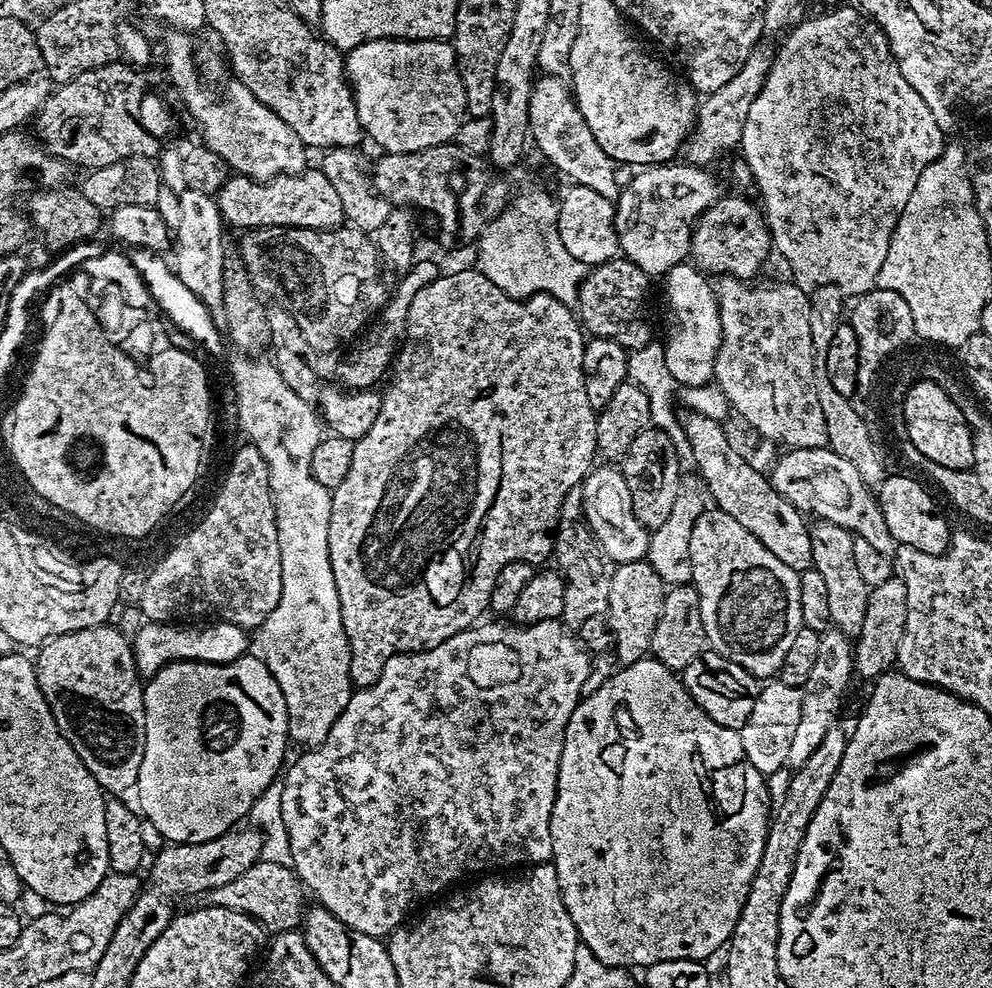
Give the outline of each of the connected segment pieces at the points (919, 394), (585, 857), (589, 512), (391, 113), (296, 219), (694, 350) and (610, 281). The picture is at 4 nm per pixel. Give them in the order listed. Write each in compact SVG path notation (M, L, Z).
M927 378L917 379L908 389L909 392L902 396L902 428L904 424L906 440L917 448L919 454L947 470L971 469L974 462L972 431L954 398Z
M645 658L634 662L633 664L623 665L619 670L613 671L612 677L606 682L602 682L602 686L598 686L598 690L594 690L594 694L584 696L576 709L570 714L570 722L564 728L564 745L562 746L562 758L558 766L558 786L556 787L556 797L554 798L554 810L550 818L550 838L552 839L552 858L550 863L556 867L558 874L558 886L562 894L562 902L566 906L566 910L570 914L570 918L576 927L577 937L583 942L587 948L592 951L594 956L600 962L606 962L606 966L614 966L615 968L623 968L625 966L633 966L632 964L640 964L639 966L647 966L654 962L666 962L667 960L698 960L707 961L707 956L712 956L716 951L723 949L729 938L732 936L734 926L740 921L742 914L742 906L748 897L748 891L752 889L754 882L754 874L758 870L758 862L762 862L762 846L766 846L766 834L768 833L768 821L770 819L770 804L768 808L768 788L764 785L766 780L765 773L754 770L754 766L750 766L748 760L740 760L740 788L748 788L748 796L740 800L740 812L748 812L748 820L756 820L754 828L748 828L748 832L740 834L740 836L724 836L724 852L716 852L716 812L724 812L724 804L720 806L720 810L716 810L716 728L718 722L714 722L714 718L706 715L701 708L694 702L694 698L684 689L684 681L672 669L662 666L662 662L651 658Z
M604 462L601 465L601 468L599 465L586 473L580 484L584 521L591 529L598 545L615 565L645 559L648 555L651 533L634 518L624 473L611 463Z
M368 40L362 46L351 48L346 54L344 71L348 77L348 82L352 86L352 97L356 100L358 110L358 122L364 128L364 135L370 141L380 147L384 152L417 152L426 150L430 146L438 146L455 141L458 126L466 119L466 94L462 86L460 72L456 69L456 52L453 50L448 40Z
M305 170L293 176L276 176L271 182L232 174L220 187L215 201L225 225L232 227L233 224L239 230L286 226L309 228L317 232L338 228L345 223L342 201L338 199L330 178L326 178L326 174L319 170Z
M691 262L671 268L666 273L664 282L664 292L668 295L668 316L672 319L672 329L669 330L668 337L663 337L662 340L664 364L677 385L700 388L713 379L712 367L722 338L716 293L709 277Z
M617 256L593 267L580 284L576 312L581 327L591 336L606 337L618 342L625 350L643 351L651 343L652 326L648 316L648 284L644 271L623 256Z

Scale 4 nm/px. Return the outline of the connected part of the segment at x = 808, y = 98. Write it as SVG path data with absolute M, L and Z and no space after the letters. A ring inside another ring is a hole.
M837 6L824 13L825 16L816 16L813 20L802 21L801 19L787 33L789 36L785 38L784 45L776 48L776 57L772 59L770 74L758 98L754 98L754 106L750 106L746 126L742 126L738 152L750 166L755 191L760 191L759 203L762 205L768 230L772 233L775 251L777 253L780 251L781 258L788 263L788 268L792 271L791 283L809 294L818 287L832 284L843 292L845 297L859 298L877 287L876 279L882 270L882 262L886 262L886 250L890 250L890 238L894 234L894 226L922 170L926 170L926 166L933 164L944 152L946 133L938 126L938 122L934 122L934 114L930 114L930 106L922 102L922 94L918 94L918 90L914 90L914 86L910 86L910 82L902 78L902 70L892 56L892 47L888 44L886 34L871 18L856 6L852 8Z

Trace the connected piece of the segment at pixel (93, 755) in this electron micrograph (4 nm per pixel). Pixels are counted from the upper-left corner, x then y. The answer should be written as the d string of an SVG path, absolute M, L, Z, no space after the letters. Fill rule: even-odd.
M111 623L74 630L70 634L54 636L41 644L34 656L36 681L54 714L58 730L74 746L78 758L90 770L92 777L108 794L131 793L138 782L138 770L144 753L144 684L135 664L133 641L124 637Z

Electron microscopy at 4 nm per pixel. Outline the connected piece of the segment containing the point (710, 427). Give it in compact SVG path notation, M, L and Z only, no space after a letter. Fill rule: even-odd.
M701 412L683 413L680 428L688 439L688 448L692 451L692 460L696 463L695 471L709 488L710 500L715 507L722 509L734 522L746 526L774 558L786 562L790 570L801 574L812 568L812 551L810 550L810 524L805 513L799 512L782 494L772 489L765 473L760 473L724 433L725 425L719 420L706 418Z

